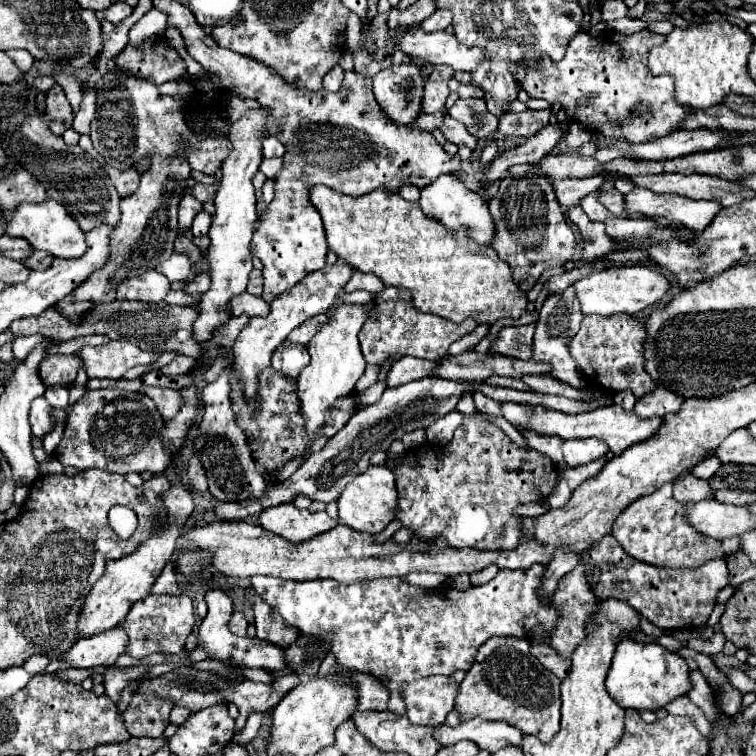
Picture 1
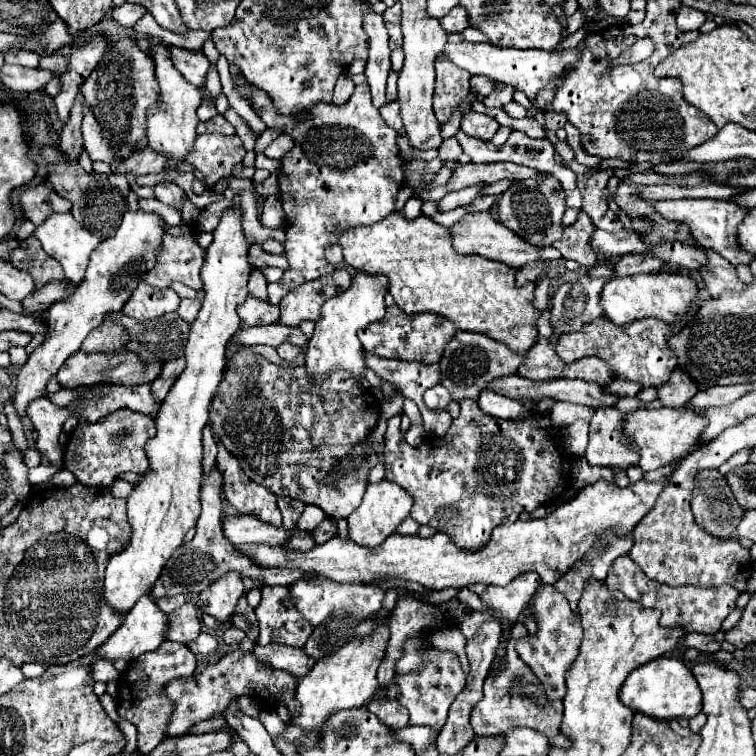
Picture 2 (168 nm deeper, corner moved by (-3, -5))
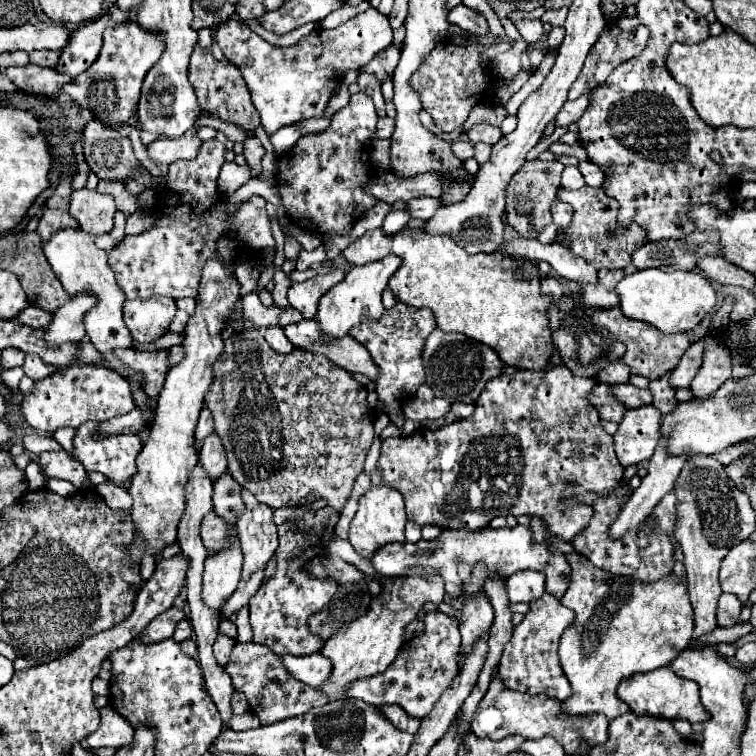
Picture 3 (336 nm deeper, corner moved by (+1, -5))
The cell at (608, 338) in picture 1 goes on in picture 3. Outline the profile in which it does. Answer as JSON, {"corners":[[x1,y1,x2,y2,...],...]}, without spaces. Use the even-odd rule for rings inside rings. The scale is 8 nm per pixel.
{"corners":[[613,308,613,310,595,310,593,316,591,316,591,320,593,320,593,324,603,326,605,330,609,330,613,336,617,336,625,344,627,350,625,350,625,356,621,356,621,362,625,362,631,368,631,374,645,376,647,380,659,380,661,376,669,374,677,366,677,362,681,360,681,356,685,354,685,350,691,346,687,334,683,334,683,332,665,334,665,332,653,328,651,324,625,318,619,308]]}

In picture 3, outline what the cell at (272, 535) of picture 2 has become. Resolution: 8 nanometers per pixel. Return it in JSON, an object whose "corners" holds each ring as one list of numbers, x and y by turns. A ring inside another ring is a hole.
{"corners":[[209,512,201,522,201,538,207,550,227,548,231,544,231,532,233,532,233,524,221,520,221,516,217,516,215,512]]}

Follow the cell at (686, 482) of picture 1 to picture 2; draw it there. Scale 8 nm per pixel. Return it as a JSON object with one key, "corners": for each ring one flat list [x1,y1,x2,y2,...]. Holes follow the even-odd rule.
{"corners":[[705,470,697,476,697,488,691,500,691,510,695,516,695,522,711,536,719,538,737,538,737,524,741,522,745,508,737,504,725,476,719,470]]}

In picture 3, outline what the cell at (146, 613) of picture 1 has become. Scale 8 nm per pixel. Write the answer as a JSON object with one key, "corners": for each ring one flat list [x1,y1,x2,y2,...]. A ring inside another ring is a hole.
{"corners":[[185,618,185,620,181,620,179,624,177,624,177,630,175,630,175,634,173,634,173,640,175,642,183,642,183,640,187,640,187,638,191,638,191,624,189,624,189,618]]}

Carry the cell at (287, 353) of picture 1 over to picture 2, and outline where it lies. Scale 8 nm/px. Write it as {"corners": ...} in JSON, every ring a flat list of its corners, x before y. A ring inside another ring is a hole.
{"corners":[[285,342,285,344,281,344,281,346,277,346,277,352,279,352,279,356,283,358,283,360,293,360,293,358,297,358,297,354,301,354,301,348,297,348,295,344,289,344,289,342]]}

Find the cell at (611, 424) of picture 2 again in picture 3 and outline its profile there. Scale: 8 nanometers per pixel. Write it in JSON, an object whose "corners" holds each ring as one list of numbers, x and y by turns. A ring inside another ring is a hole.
{"corners":[[651,404,625,412,613,436,613,448,623,468,651,458,659,442,659,424,661,412]]}

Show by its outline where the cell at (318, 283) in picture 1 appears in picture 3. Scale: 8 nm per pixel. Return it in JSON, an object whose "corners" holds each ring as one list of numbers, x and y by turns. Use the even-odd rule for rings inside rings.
{"corners":[[333,270,329,274,319,274,307,282,301,284,293,284,287,292,289,304,299,310,303,314,303,318,313,318,317,312,317,302,319,298,333,288,337,282,341,282,345,278,343,270]]}

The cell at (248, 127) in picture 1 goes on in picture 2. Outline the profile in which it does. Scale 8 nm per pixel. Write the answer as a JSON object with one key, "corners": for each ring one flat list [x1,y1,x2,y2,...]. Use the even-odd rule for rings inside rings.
{"corners":[[239,206,229,208,223,214,213,236,213,244,207,248,205,262,201,266,205,292,203,304,195,322,191,324,185,344,187,366,175,380,155,416,157,434,145,444,149,472,141,476,139,484,127,498,131,540,123,552,111,556,105,570,105,598,107,604,117,612,129,612,143,594,151,592,151,586,161,574,161,568,183,544,187,530,195,526,197,516,201,514,201,430,209,422,209,404,219,382,223,380,223,370,227,364,227,342,241,326,237,304,245,302,247,298,247,280,251,274,251,266,247,262,249,244,241,230]]}

